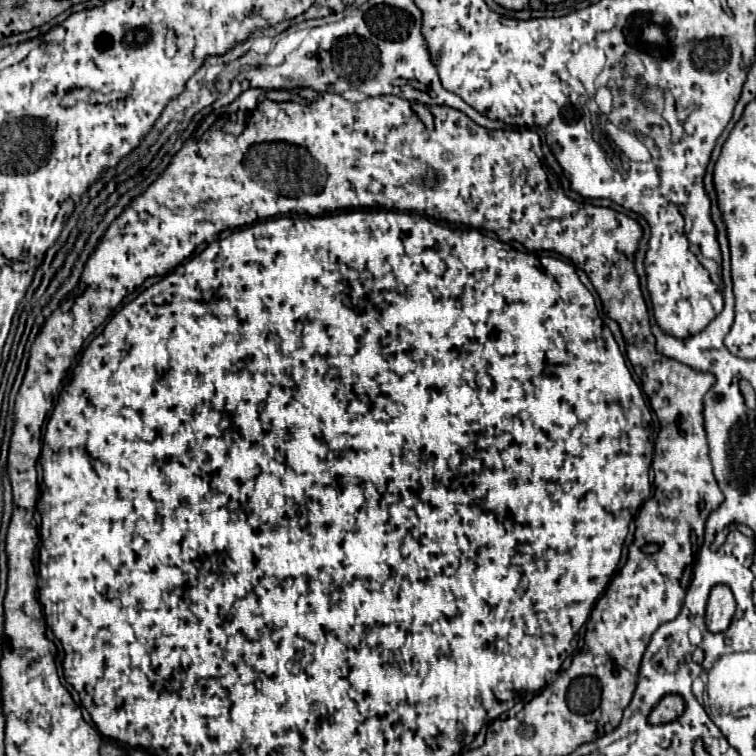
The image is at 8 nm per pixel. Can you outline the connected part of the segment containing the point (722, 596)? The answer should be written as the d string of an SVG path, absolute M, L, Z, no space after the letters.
M718 584L712 588L706 604L706 626L710 632L722 632L730 626L730 620L736 610L734 594L728 586Z

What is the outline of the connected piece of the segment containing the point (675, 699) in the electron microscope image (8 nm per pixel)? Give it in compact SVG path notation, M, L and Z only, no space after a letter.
M668 694L664 696L658 706L654 706L654 710L648 716L650 724L664 724L664 722L672 722L676 720L680 714L684 712L684 698L680 694Z

